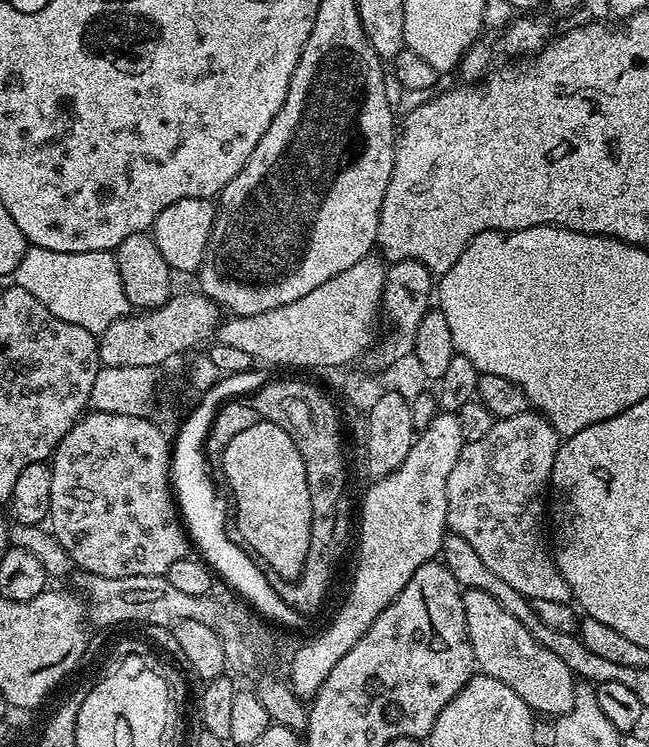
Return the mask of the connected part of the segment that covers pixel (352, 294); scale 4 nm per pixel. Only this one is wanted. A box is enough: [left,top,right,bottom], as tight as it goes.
[214,254,386,370]

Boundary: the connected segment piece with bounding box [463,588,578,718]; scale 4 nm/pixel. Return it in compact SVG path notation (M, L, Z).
M466 588L463 589L463 594L466 630L470 646L474 650L477 669L510 686L533 713L549 718L565 716L570 706L574 706L578 683L566 662L550 654L550 650L539 644L534 634L530 634L530 630L526 630L522 622L518 622L518 618L506 614L506 610L502 610L502 606L498 606L498 602L494 602L494 598L486 594L486 590Z

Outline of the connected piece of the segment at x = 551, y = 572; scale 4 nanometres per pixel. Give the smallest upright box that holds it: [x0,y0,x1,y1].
[446,410,572,603]

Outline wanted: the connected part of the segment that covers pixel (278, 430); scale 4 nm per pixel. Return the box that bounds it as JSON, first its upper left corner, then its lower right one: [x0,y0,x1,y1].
[222,419,312,582]

